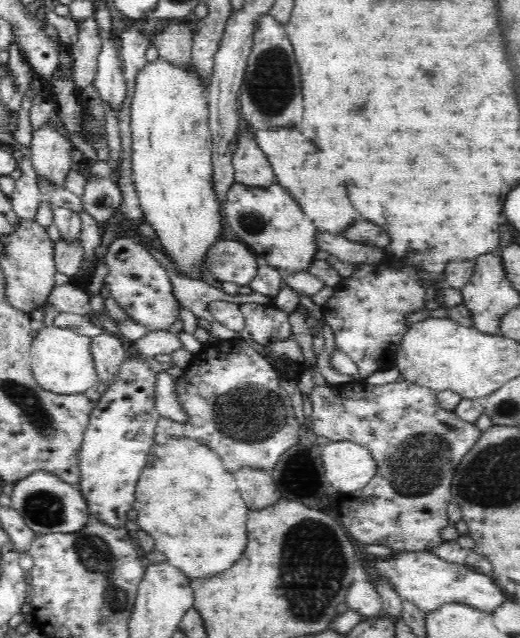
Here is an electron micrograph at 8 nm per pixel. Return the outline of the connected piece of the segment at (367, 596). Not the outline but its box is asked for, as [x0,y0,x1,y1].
[344,576,381,619]

